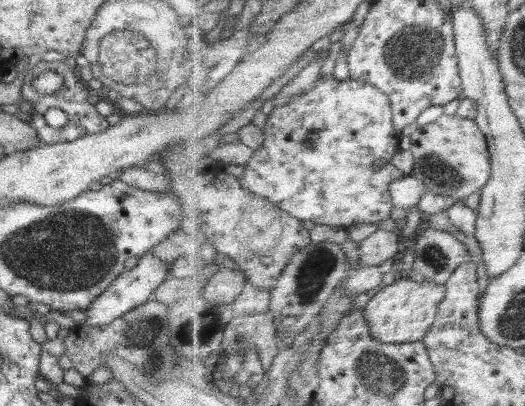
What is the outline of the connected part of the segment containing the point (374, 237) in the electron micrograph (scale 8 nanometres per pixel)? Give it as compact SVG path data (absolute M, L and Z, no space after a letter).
M376 230L359 243L358 263L364 266L382 265L384 261L398 255L403 239L404 235L396 230Z

